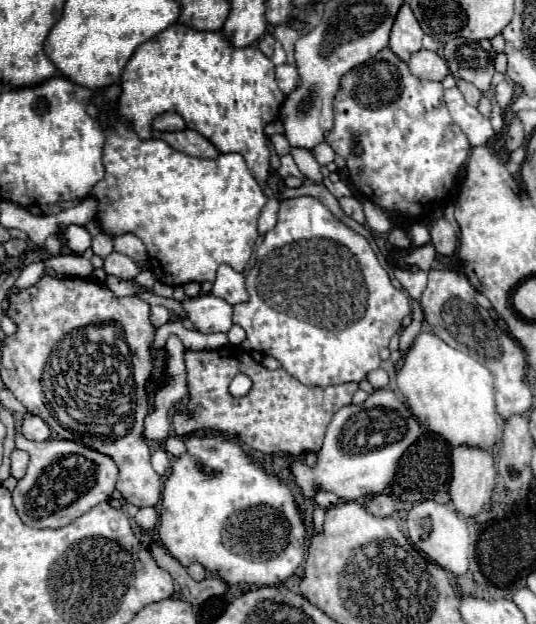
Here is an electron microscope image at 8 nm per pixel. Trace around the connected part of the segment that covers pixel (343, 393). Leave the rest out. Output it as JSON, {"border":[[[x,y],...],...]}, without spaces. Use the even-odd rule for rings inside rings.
{"border":[[[224,346],[220,350],[204,350],[184,354],[188,380],[190,380],[190,400],[186,412],[176,412],[172,418],[172,430],[176,436],[190,436],[198,430],[222,432],[242,440],[246,446],[260,450],[264,454],[286,452],[300,456],[306,450],[320,450],[322,438],[332,416],[346,404],[350,404],[358,384],[338,384],[338,386],[304,386],[292,378],[286,370],[268,370],[258,364],[246,350],[238,346]],[[244,372],[252,378],[254,386],[248,396],[232,398],[228,386],[236,374]]]}

